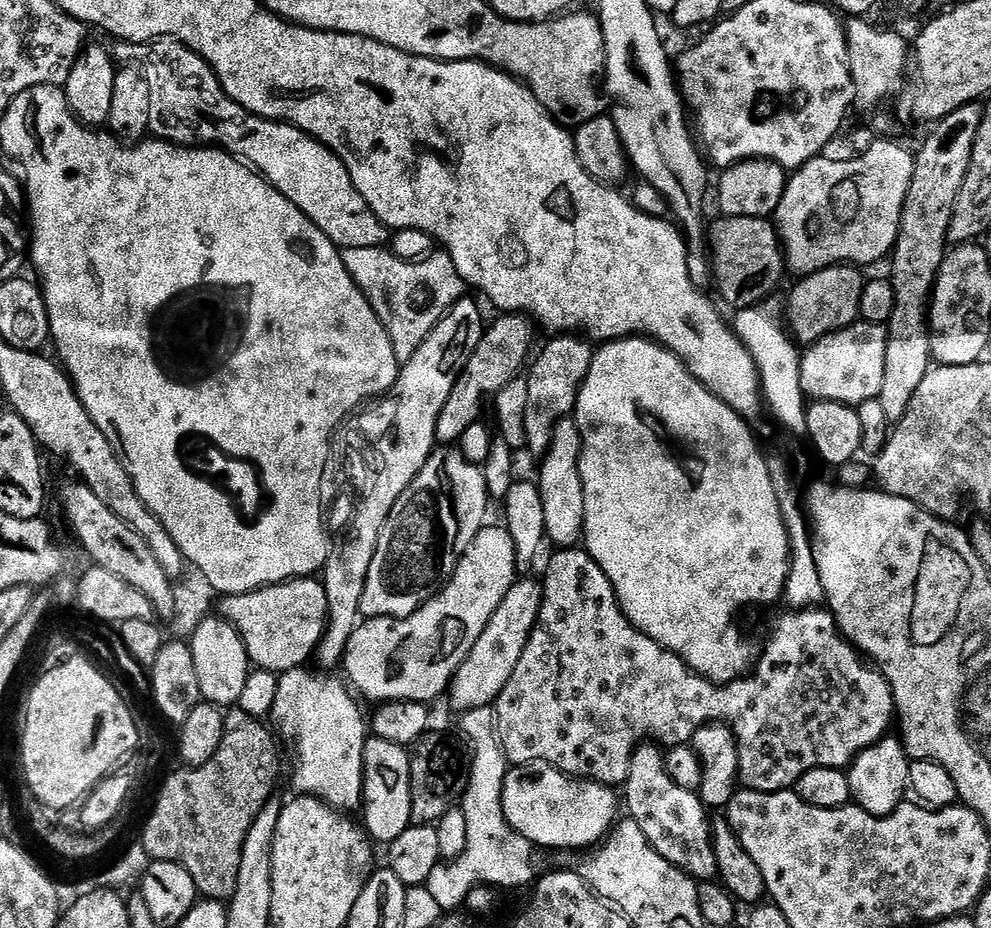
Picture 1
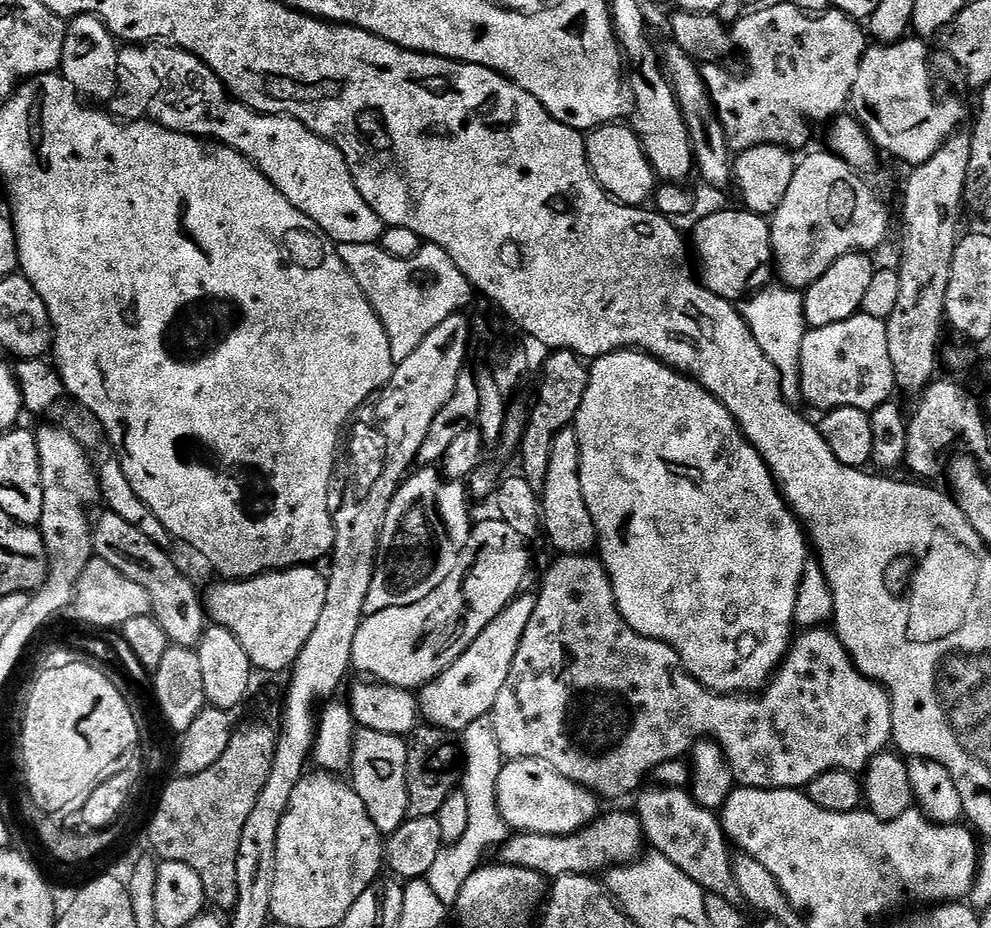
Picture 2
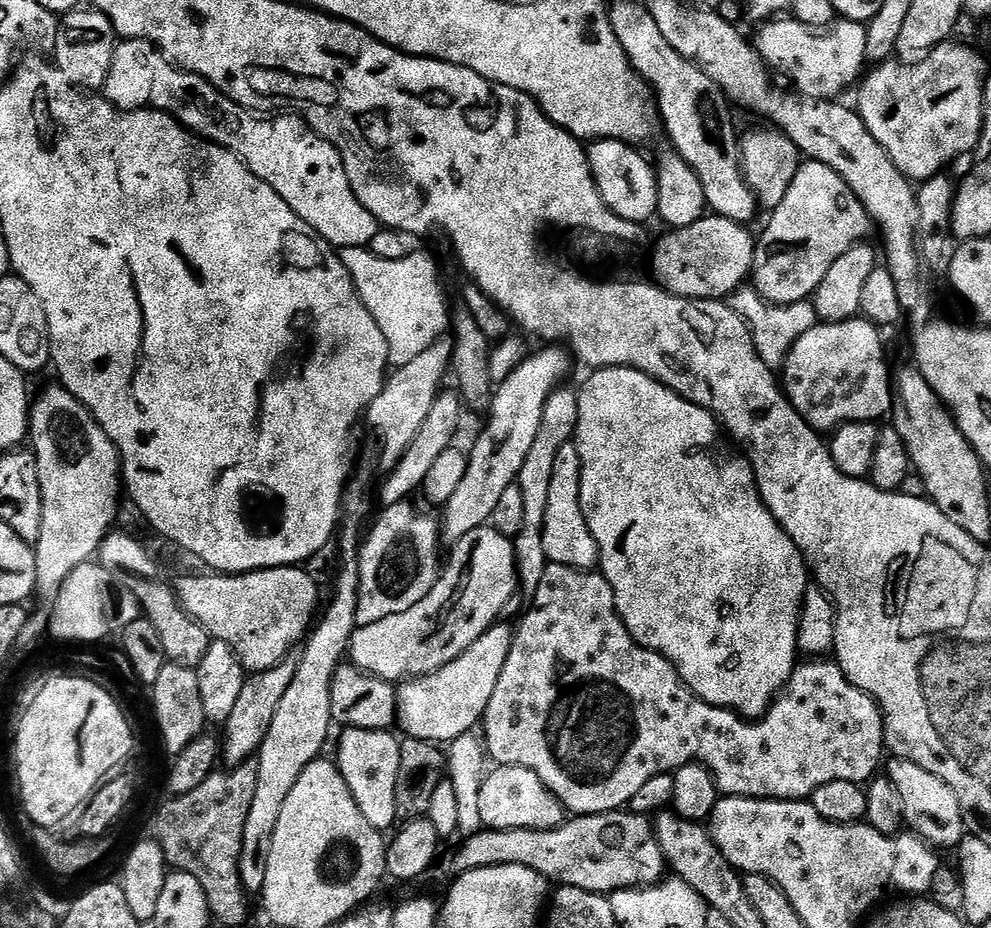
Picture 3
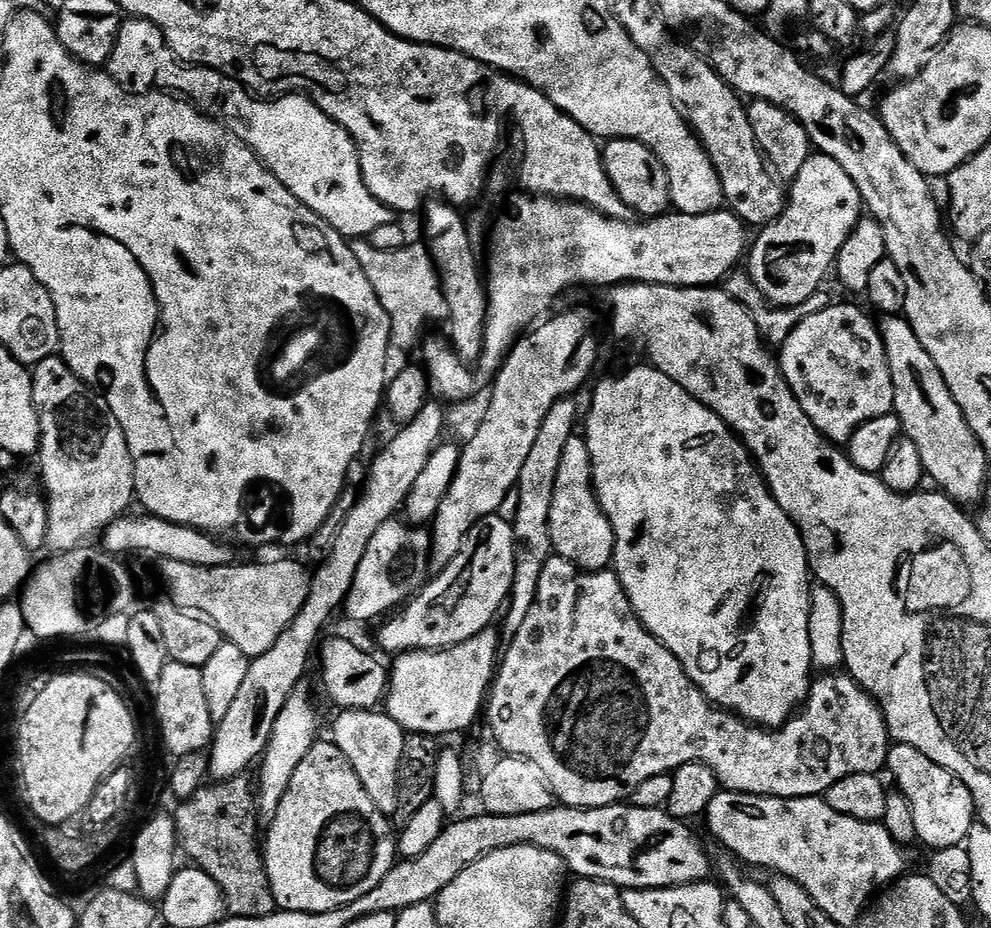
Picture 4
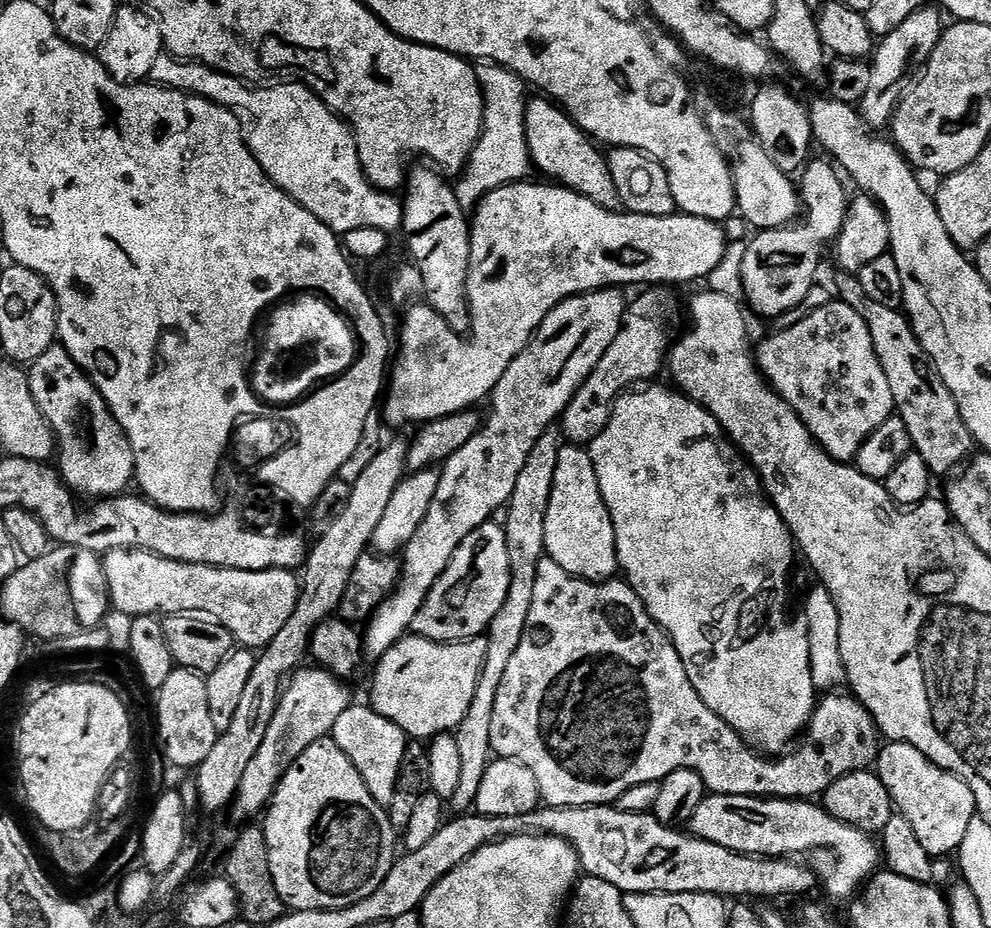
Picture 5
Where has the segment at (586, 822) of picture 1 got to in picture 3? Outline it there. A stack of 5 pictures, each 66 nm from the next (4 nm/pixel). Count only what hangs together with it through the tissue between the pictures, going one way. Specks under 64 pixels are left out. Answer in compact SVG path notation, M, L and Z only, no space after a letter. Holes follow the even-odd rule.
M502 764L485 775L480 788L480 819L497 828L555 826L564 823L566 809L538 774L521 764Z

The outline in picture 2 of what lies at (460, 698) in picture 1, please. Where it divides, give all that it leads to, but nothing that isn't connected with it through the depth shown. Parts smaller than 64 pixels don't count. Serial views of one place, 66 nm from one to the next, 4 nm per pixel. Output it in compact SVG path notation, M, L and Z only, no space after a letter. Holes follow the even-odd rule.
M521 591L515 600L507 604L502 614L498 614L498 618L494 618L494 622L490 622L490 626L482 630L479 638L438 679L430 681L419 689L420 714L429 725L436 729L443 729L448 734L453 732L460 734L466 726L470 726L470 722L483 720L491 713L494 702L498 702L498 693L502 691L502 685L510 674L510 666L514 666L514 654L518 654L522 634L526 634L526 626L530 626L530 618L534 614L537 593L528 591Z

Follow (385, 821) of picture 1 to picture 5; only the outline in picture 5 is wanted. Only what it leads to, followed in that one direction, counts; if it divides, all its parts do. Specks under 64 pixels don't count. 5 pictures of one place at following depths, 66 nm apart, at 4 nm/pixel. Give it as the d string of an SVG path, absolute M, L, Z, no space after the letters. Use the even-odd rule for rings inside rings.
M349 706L340 715L338 722L334 722L331 739L335 740L336 745L347 754L350 762L354 762L358 774L362 774L362 778L366 782L366 790L370 790L370 794L374 794L378 803L388 806L395 798L403 754L410 740L400 727L394 722L382 718L382 714L375 712L371 706L356 707Z

